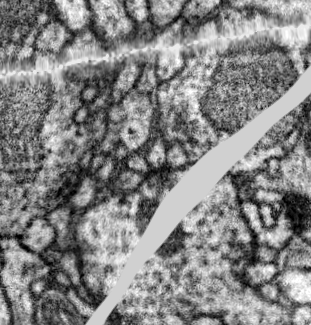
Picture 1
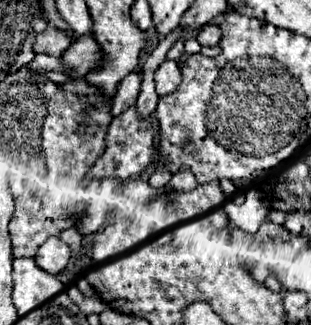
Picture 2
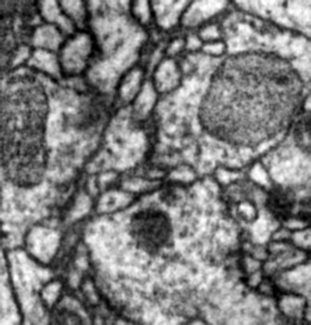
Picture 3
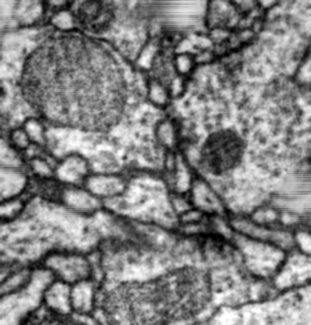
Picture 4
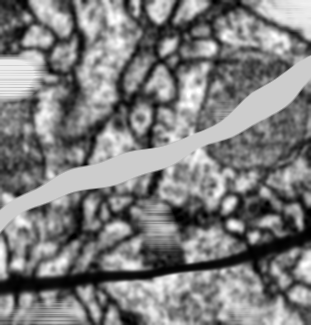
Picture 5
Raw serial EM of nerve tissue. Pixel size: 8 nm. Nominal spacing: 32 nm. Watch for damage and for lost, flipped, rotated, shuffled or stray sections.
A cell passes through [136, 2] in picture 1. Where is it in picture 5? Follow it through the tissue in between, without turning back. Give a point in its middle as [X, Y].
[136, 9]

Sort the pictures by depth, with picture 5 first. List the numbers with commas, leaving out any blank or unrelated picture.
5, 4, 3, 2, 1

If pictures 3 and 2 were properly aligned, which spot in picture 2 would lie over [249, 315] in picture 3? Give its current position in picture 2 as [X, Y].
[256, 310]

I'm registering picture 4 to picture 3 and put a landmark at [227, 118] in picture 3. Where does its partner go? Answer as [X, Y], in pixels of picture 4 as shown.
[100, 100]

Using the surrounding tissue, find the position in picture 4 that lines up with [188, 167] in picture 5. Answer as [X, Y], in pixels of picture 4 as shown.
[133, 142]

